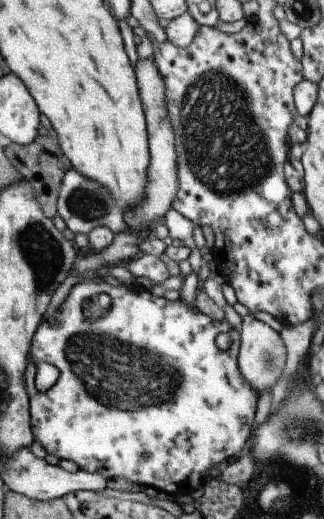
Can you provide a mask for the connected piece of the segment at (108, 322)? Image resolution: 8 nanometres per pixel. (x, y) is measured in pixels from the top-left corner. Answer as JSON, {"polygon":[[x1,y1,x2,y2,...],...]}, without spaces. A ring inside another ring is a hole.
{"polygon":[[104,281,95,283,75,283,69,294,65,296,65,300,59,304,59,308,39,321,33,336,31,337,29,356,31,360,26,362,24,370,24,387,28,394,28,414,30,416,30,429,32,440,35,440,46,454,53,454,59,460,71,460,75,462,78,468,85,472,101,474,105,480,115,478,127,479,133,484,139,485,141,488,151,486,158,492,169,494,171,496,191,494,194,490,201,488,206,480,202,479,204,474,211,467,218,467,224,469,225,466,235,462,235,454,241,450,249,430,251,430,251,422,255,415,255,406,258,395,239,374,237,368,237,350,239,350,239,332,237,329,227,324,224,320,213,320,205,314,199,312,195,306,189,309,179,299,175,301,168,301,161,297,156,297,148,293,144,287,137,287,132,290,123,284,117,286,109,285],[97,294,107,294,111,298,111,308,107,310,107,314,99,320,89,320,85,316,84,304,89,302,93,296],[219,332,227,332,231,338,231,344,227,350,219,350,215,346,215,336],[35,362,47,362,51,366,55,366,59,372,57,382,44,390,39,392,34,385,33,376,35,376]]}

